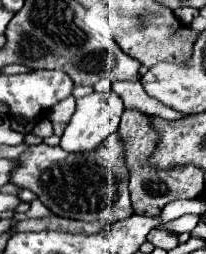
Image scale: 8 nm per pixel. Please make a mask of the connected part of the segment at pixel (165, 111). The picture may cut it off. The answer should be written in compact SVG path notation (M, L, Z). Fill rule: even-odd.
M129 80L129 82L113 82L111 84L113 92L121 96L121 100L125 102L125 108L137 108L143 114L149 116L159 116L163 120L179 120L183 118L181 112L175 112L173 108L167 108L163 102L151 98L139 80Z

